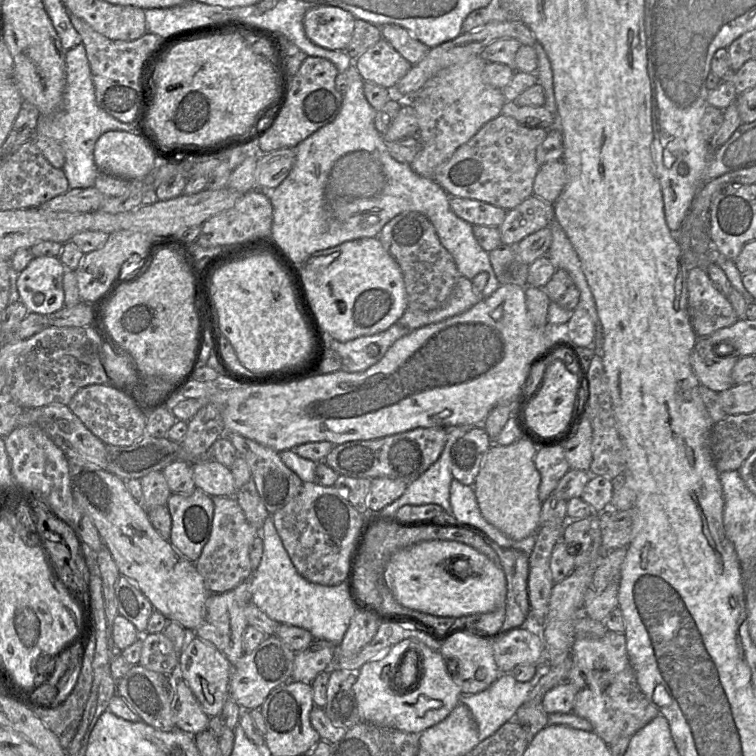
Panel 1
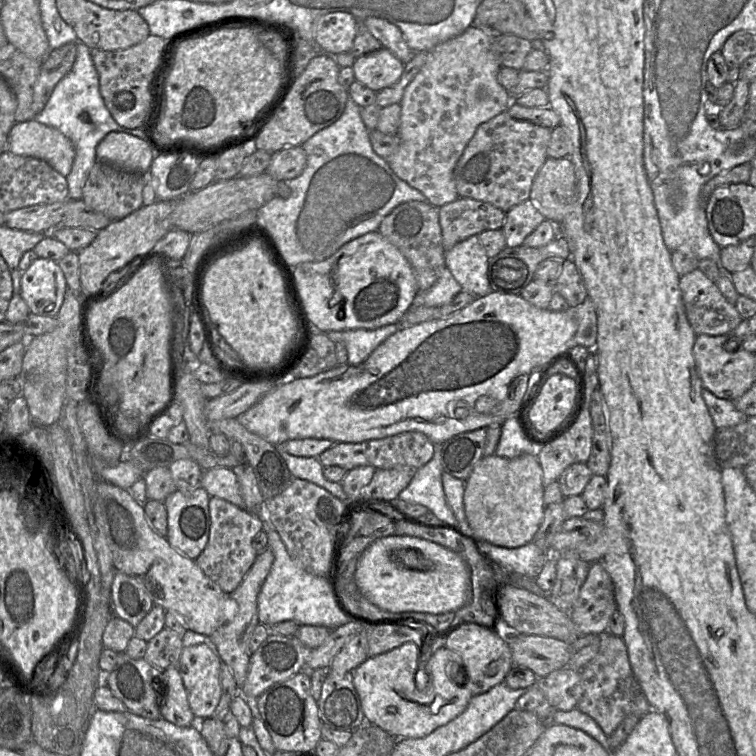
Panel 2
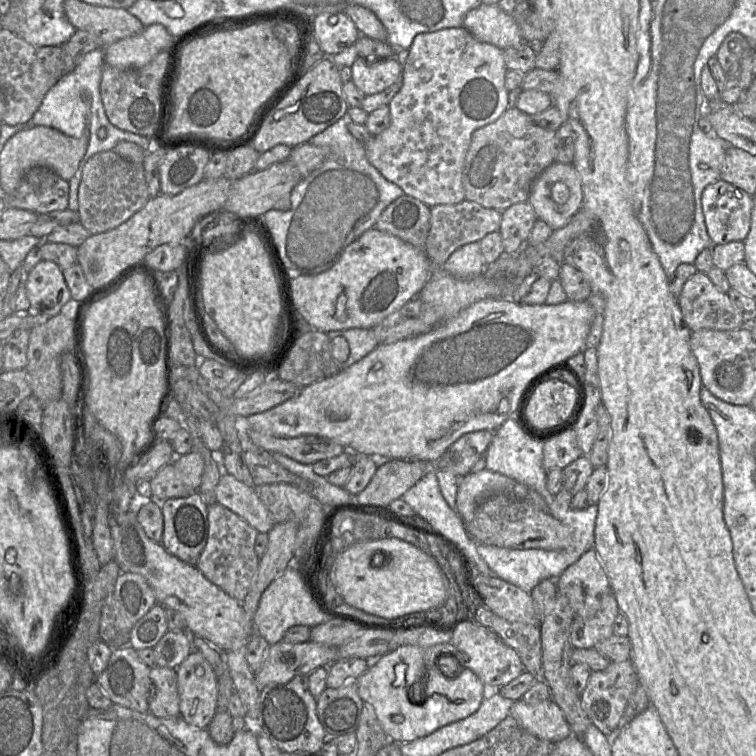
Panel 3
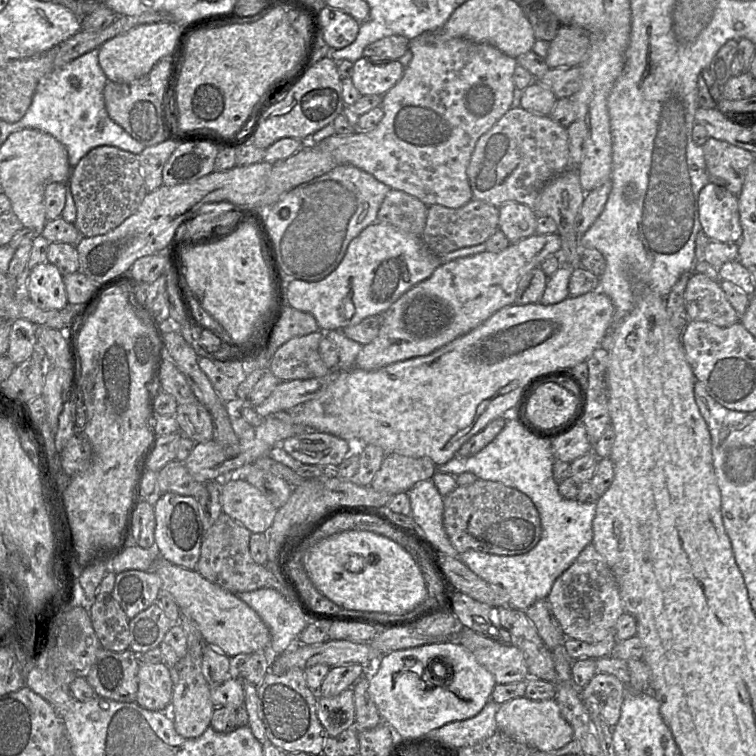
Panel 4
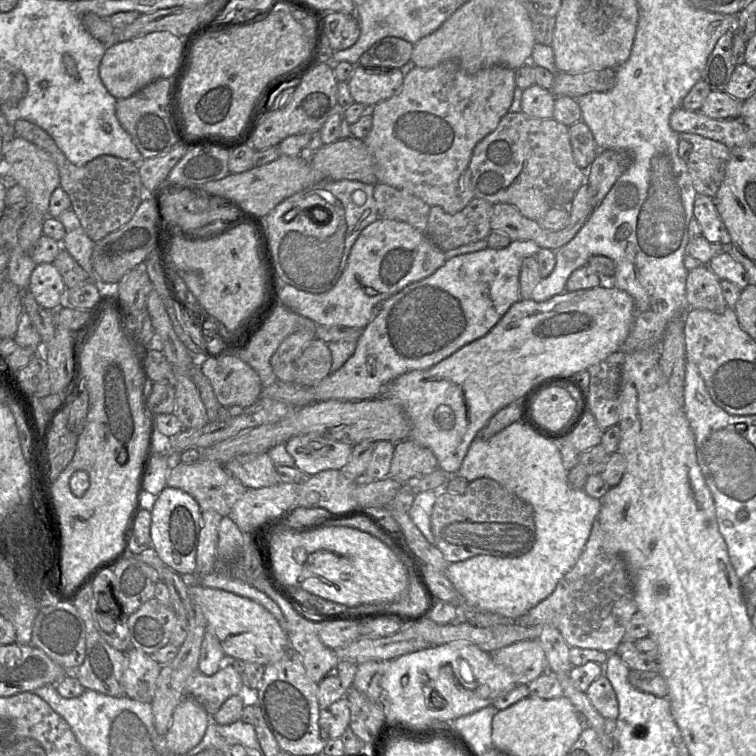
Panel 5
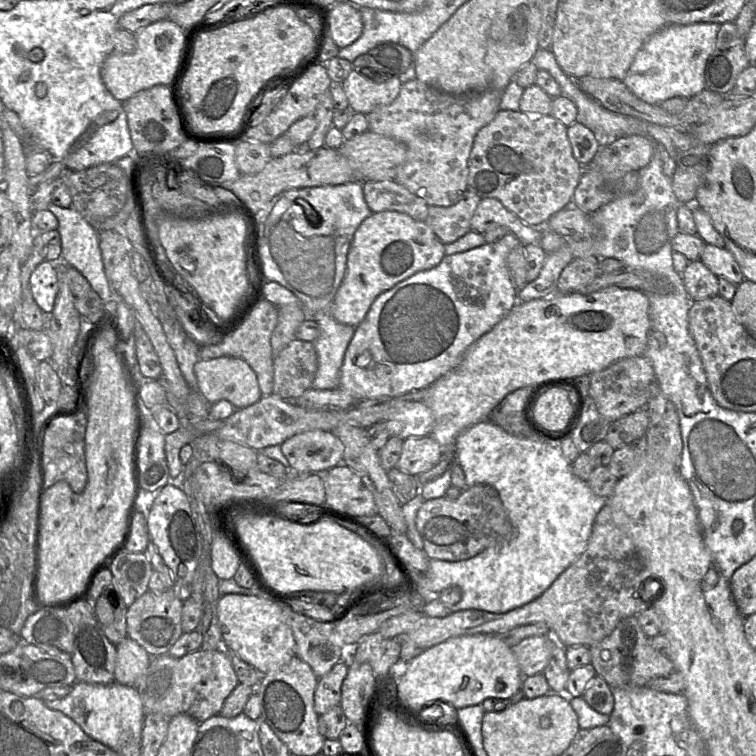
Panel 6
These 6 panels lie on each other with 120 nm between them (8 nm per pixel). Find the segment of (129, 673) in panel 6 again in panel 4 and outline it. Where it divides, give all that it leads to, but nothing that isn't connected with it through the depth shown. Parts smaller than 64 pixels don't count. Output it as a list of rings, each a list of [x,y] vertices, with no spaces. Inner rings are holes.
[[[140,661],[135,700],[140,707],[151,711],[168,711],[173,687],[171,668],[166,664]]]

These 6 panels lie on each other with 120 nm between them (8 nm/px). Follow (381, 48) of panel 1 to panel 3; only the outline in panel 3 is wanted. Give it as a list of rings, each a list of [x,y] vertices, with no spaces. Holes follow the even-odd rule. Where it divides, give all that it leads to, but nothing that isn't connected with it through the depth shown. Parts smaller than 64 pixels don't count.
[[[358,57],[351,66],[352,81],[366,96],[384,91],[397,81],[402,72],[396,57],[373,60],[374,57]]]

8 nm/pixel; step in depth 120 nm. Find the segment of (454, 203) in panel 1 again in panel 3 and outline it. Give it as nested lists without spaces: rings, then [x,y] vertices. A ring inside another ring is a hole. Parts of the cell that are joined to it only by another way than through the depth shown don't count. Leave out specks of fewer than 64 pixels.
[[[463,200],[458,204],[446,204],[430,207],[430,230],[425,243],[425,254],[433,268],[443,268],[451,254],[458,248],[473,242],[479,242],[486,235],[499,231],[501,212]]]

